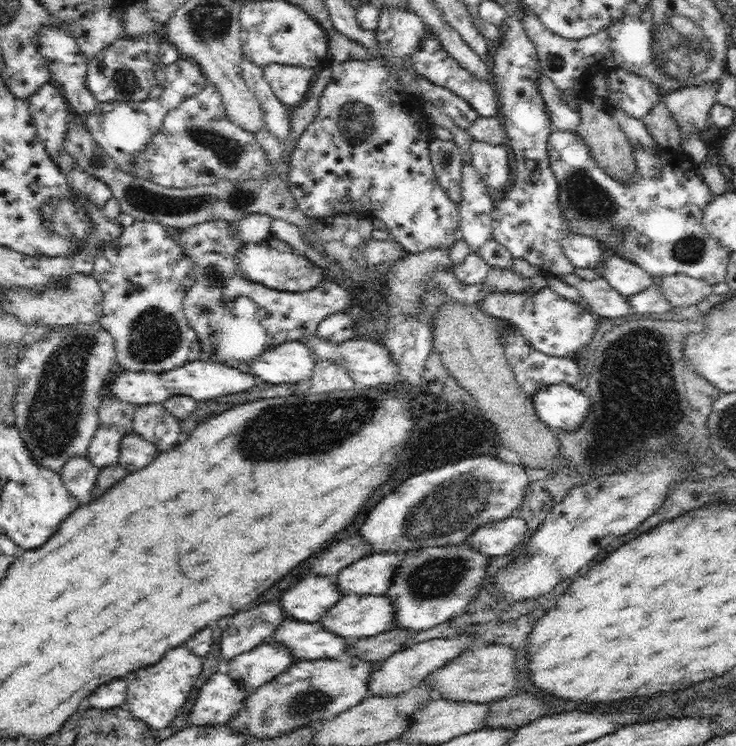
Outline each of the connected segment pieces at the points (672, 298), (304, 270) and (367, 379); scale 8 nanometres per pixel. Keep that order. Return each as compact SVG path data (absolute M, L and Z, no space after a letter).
M684 273L664 275L661 280L660 289L673 309L692 307L713 293L712 285L706 280Z
M272 234L261 243L244 244L236 256L236 261L239 271L248 280L278 291L306 292L327 278L322 267L310 262L308 257L294 252L289 244Z
M317 334L302 337L301 341L308 348L311 348L315 360L331 360L336 362L338 366L344 366L350 379L360 386L362 384L364 386L376 386L376 384L398 383L398 364L392 360L391 352L385 345L382 345L382 342L357 336L354 339L336 344L320 339Z

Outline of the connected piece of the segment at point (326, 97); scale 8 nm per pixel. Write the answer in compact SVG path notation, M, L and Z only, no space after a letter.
M398 7L379 10L379 24L375 31L379 47L369 50L372 56L369 59L332 64L330 81L319 98L318 115L303 130L290 153L287 180L297 208L307 217L315 219L352 212L370 214L384 222L390 238L398 241L408 253L436 247L449 250L460 235L458 204L450 200L438 182L430 160L431 140L426 138L424 130L416 127L416 114L407 112L409 94L398 82L396 72L392 71L394 66L404 67L404 62L422 43L426 37L424 26L425 22L410 10Z

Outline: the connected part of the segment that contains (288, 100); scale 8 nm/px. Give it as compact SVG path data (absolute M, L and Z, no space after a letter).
M270 63L263 68L263 75L283 105L298 107L308 96L306 92L314 76L314 69Z

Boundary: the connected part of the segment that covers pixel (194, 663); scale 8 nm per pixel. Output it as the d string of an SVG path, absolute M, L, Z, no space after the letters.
M184 646L171 648L156 664L140 668L126 675L127 695L125 702L136 718L142 718L148 726L160 730L176 718L178 710L188 698L196 676L202 670L202 660Z

